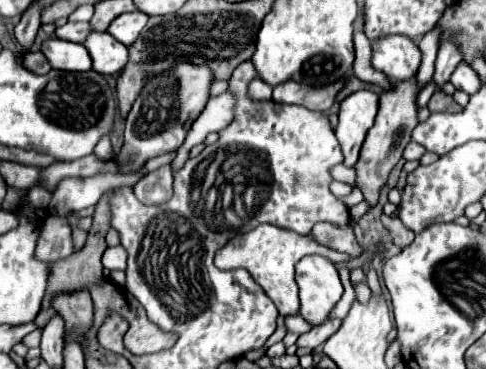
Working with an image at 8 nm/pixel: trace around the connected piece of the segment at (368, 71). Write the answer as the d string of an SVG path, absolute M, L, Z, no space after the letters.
M359 19L355 23L355 67L353 67L353 75L359 77L365 83L373 83L379 85L383 91L391 91L393 81L383 75L381 71L375 71L375 67L371 67L371 41L363 35L363 31L359 31Z

